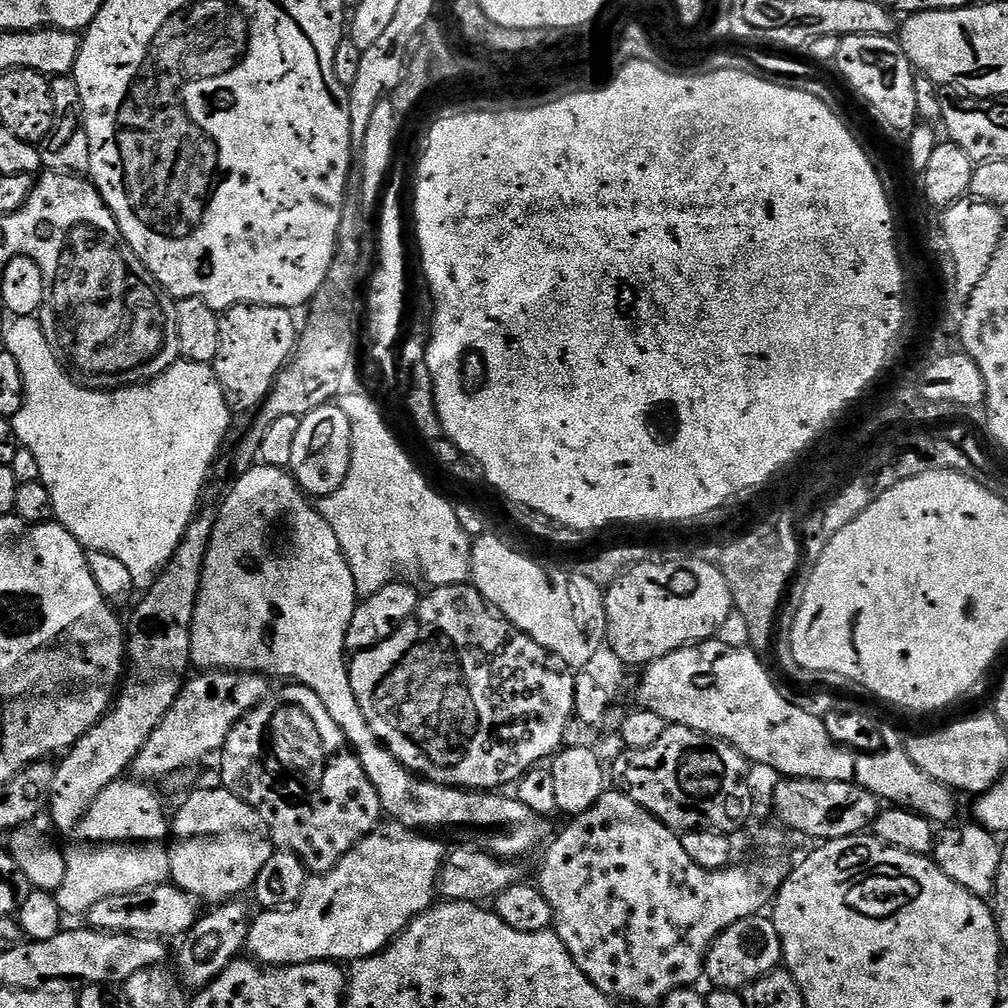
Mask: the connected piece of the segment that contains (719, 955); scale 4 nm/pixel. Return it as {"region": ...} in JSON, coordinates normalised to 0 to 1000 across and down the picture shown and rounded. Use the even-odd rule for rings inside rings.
{"region":[[[758,907],[736,911],[728,915],[728,919],[716,923],[716,927],[712,927],[712,931],[704,938],[700,953],[700,972],[706,975],[707,981],[736,982],[761,964],[775,959],[777,946],[774,928],[766,912]]]}

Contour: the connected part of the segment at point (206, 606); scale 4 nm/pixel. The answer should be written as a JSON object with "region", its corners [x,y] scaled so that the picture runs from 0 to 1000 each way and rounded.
{"region":[[[255,459],[248,466],[237,469],[233,475],[234,481],[227,486],[218,509],[213,509],[208,542],[204,546],[190,618],[191,660],[198,665],[256,667],[267,673],[283,671],[283,676],[301,679],[312,685],[359,756],[363,772],[367,772],[375,788],[378,803],[384,809],[386,806],[392,816],[402,817],[410,823],[481,821],[484,824],[483,844],[497,851],[516,851],[512,849],[522,848],[535,833],[543,834],[545,814],[518,800],[518,796],[507,789],[496,790],[500,788],[488,784],[443,782],[440,778],[414,770],[395,757],[391,748],[387,748],[371,724],[367,724],[367,716],[363,716],[363,708],[359,708],[359,700],[355,700],[355,692],[351,692],[351,681],[347,681],[347,659],[343,654],[341,634],[347,613],[351,613],[355,592],[351,569],[347,569],[345,556],[341,553],[339,542],[335,542],[335,534],[327,518],[319,514],[311,497],[290,473],[289,467]]]}

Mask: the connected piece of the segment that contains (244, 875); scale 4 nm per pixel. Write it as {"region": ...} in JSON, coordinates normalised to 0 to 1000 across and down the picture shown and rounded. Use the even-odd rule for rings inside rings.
{"region":[[[220,780],[214,782],[198,782],[190,786],[183,794],[183,799],[175,806],[175,813],[169,817],[169,873],[175,880],[193,889],[195,894],[206,896],[206,899],[215,899],[233,894],[241,890],[241,885],[253,878],[260,859],[268,855],[272,838],[264,815],[253,806],[247,798],[240,796],[228,784]]]}

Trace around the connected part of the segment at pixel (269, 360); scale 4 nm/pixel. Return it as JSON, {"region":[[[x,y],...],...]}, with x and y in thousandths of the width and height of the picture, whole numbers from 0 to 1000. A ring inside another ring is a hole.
{"region":[[[233,302],[218,315],[218,342],[213,359],[214,374],[220,383],[220,391],[231,410],[257,406],[263,395],[270,389],[278,368],[290,356],[296,340],[296,321],[291,307],[264,304],[263,302]]]}

